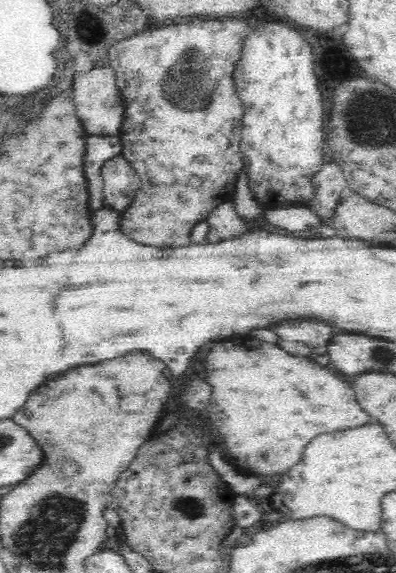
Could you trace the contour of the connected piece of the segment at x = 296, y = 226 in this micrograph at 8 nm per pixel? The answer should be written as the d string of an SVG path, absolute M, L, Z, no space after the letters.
M282 205L276 209L264 208L263 211L268 226L290 235L322 225L322 220L318 220L312 208L303 205Z

